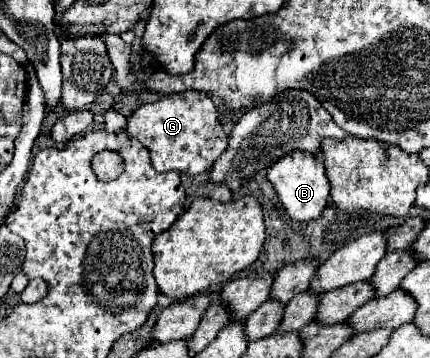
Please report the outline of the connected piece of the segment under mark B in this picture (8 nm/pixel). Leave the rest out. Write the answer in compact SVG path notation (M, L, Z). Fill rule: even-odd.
M300 150L290 152L288 156L278 160L276 164L272 164L272 168L268 170L268 180L276 188L278 198L282 202L288 218L292 218L296 222L318 220L322 216L324 208L328 206L330 184L328 184L328 178L326 178L324 164L308 152L300 152Z

